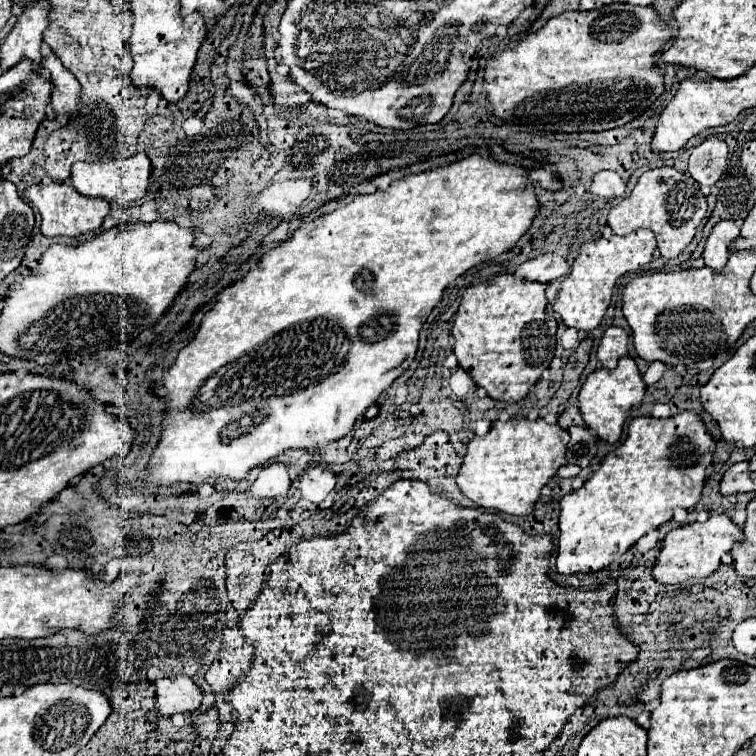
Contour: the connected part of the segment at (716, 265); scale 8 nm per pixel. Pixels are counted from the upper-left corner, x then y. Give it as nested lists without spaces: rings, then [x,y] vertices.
[[[720,220],[708,240],[706,240],[706,246],[704,246],[704,252],[702,252],[702,258],[706,262],[706,266],[714,268],[714,270],[720,270],[726,260],[728,260],[728,244],[740,234],[740,226],[732,220]]]

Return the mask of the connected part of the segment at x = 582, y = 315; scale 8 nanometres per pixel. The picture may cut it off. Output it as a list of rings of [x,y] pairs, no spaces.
[[[634,230],[626,236],[612,238],[596,238],[592,242],[582,242],[578,256],[572,264],[570,274],[562,280],[562,288],[554,302],[554,312],[560,314],[566,326],[576,330],[592,330],[600,324],[606,314],[606,308],[612,300],[612,288],[616,280],[626,272],[638,272],[644,264],[652,260],[652,252],[656,248],[656,238],[650,230]]]

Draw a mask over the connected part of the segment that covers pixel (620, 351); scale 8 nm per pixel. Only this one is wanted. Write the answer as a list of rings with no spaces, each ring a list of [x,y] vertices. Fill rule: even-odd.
[[[610,326],[600,340],[596,358],[602,362],[604,368],[616,368],[618,358],[624,356],[626,352],[628,352],[628,334],[618,326]]]

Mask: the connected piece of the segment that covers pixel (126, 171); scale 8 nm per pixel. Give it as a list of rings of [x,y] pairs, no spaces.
[[[144,152],[134,154],[132,158],[118,160],[112,158],[110,162],[76,162],[72,166],[72,186],[84,196],[96,196],[104,200],[118,200],[118,204],[128,204],[140,200],[148,190],[148,176],[150,176],[150,160]]]

